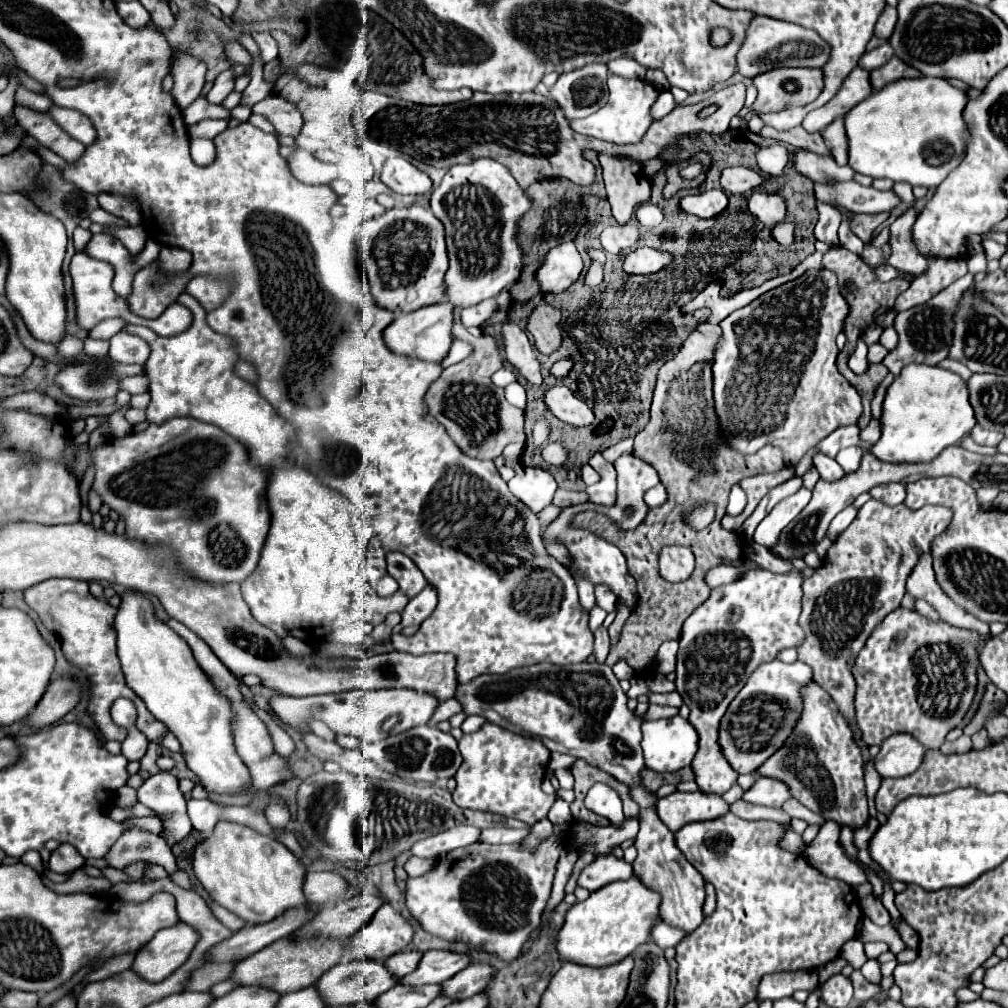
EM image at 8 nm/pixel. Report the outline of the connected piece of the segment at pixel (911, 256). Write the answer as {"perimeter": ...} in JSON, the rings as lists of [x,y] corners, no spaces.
{"perimeter":[[[909,207],[901,217],[897,217],[897,221],[891,223],[889,265],[893,265],[895,269],[901,269],[901,271],[907,271],[911,275],[921,275],[921,271],[925,271],[925,267],[927,267],[927,261],[917,251],[917,247],[913,245],[913,239],[911,239],[915,219],[917,219],[917,211],[915,211],[915,207]]]}

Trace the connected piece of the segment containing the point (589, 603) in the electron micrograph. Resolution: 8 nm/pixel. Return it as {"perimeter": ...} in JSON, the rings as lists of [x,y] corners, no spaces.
{"perimeter":[[[573,573],[573,577],[575,577],[575,583],[579,587],[579,603],[581,603],[581,607],[585,611],[591,611],[597,605],[595,595],[593,595],[593,585],[591,583],[585,583],[585,579],[581,579],[581,575],[575,575]]]}

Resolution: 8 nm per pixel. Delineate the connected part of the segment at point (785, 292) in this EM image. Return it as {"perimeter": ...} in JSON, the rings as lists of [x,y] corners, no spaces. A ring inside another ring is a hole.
{"perimeter":[[[811,269],[799,279],[763,293],[757,303],[733,311],[719,323],[723,333],[715,345],[713,401],[721,425],[719,437],[731,449],[751,455],[765,445],[775,445],[783,451],[783,463],[795,467],[799,459],[833,429],[857,423],[861,415],[859,393],[835,363],[839,353],[835,337],[843,329],[847,313],[849,305],[841,297],[837,277],[827,269]]]}

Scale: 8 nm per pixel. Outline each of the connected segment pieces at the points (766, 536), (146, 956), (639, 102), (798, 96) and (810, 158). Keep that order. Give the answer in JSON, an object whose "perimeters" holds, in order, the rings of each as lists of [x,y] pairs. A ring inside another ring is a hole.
{"perimeters":[[[[801,487],[797,495],[783,499],[755,529],[753,541],[771,549],[779,541],[779,533],[807,507],[811,501],[811,491],[807,487]]],[[[187,923],[161,929],[155,937],[135,955],[131,969],[151,983],[167,979],[177,967],[181,967],[197,943],[197,931]]],[[[609,75],[609,101],[603,109],[593,113],[591,117],[571,121],[571,127],[577,133],[585,133],[603,141],[611,141],[617,145],[627,145],[627,143],[637,143],[641,141],[643,133],[651,125],[651,115],[649,107],[653,105],[653,99],[657,97],[657,89],[645,81],[635,81],[635,79],[621,79],[617,75]]],[[[773,69],[753,81],[759,95],[753,105],[757,113],[777,113],[807,105],[823,91],[819,69]]],[[[797,147],[797,151],[793,153],[793,163],[801,175],[809,177],[815,183],[823,183],[823,185],[837,183],[837,181],[849,181],[855,175],[851,167],[847,165],[839,167],[837,163],[833,163],[829,155],[819,155],[805,147]]]]}

